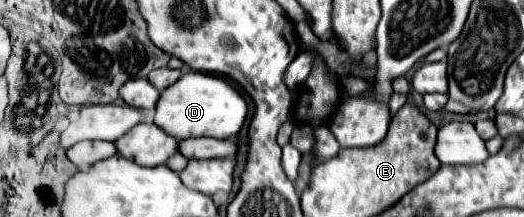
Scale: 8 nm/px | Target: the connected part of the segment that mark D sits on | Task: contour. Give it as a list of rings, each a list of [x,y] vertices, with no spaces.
[[[187,72],[179,78],[177,84],[161,92],[157,102],[155,124],[177,140],[193,136],[211,136],[211,138],[233,138],[241,132],[247,120],[247,102],[227,80],[211,73]]]

